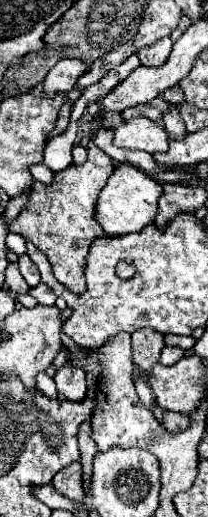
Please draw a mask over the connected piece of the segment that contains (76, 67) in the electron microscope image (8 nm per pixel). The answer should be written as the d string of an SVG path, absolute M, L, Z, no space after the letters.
M62 59L58 61L46 75L44 79L44 91L48 95L54 95L58 91L68 93L80 75L84 75L90 67L86 63L82 63L80 59Z

